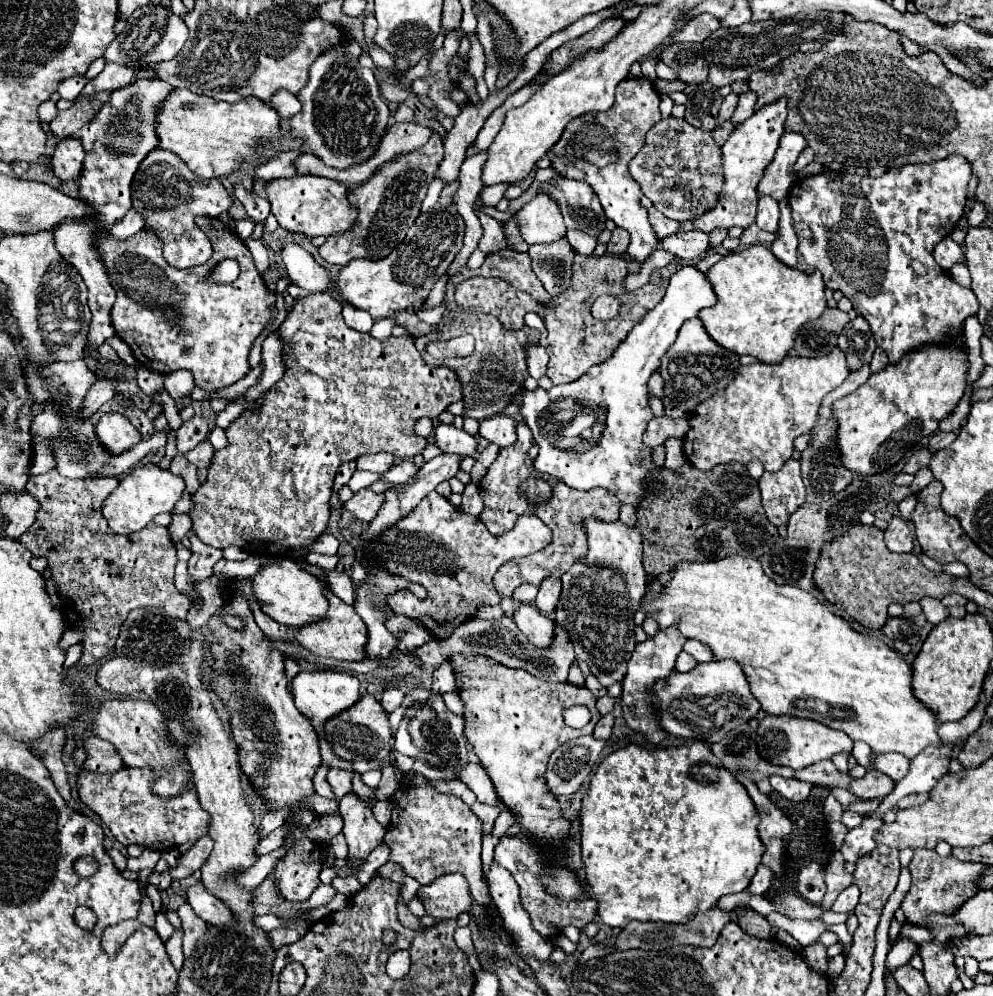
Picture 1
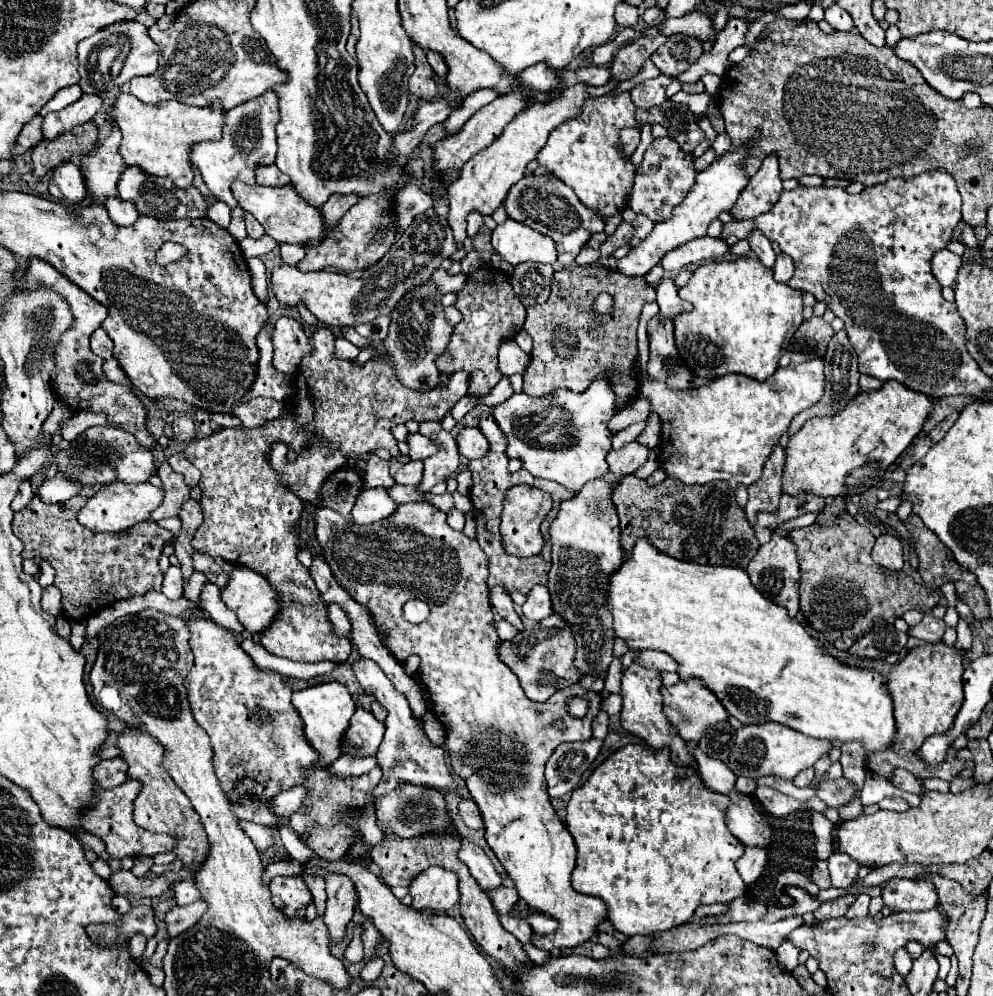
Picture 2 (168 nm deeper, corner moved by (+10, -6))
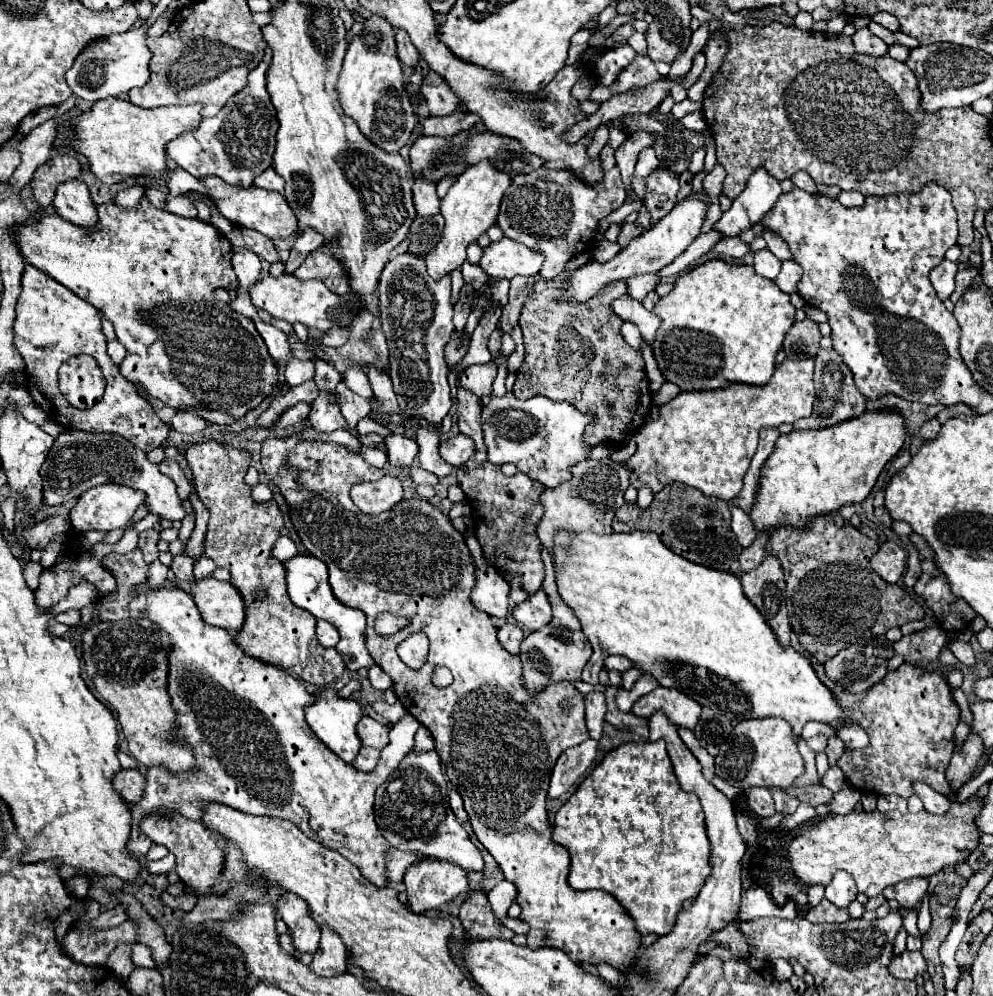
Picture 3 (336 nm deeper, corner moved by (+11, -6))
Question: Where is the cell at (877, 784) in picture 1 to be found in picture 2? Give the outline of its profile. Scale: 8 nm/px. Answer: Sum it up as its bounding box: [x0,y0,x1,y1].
[818,777,856,807]

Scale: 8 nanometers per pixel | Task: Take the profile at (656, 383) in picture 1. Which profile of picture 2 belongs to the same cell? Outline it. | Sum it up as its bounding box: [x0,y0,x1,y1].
[638,359,824,487]

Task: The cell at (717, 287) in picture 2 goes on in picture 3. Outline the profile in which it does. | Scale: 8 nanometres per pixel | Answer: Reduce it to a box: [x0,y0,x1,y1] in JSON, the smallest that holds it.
[653,259,795,391]

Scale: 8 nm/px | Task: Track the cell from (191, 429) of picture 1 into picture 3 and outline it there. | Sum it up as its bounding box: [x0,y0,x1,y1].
[171,411,207,433]

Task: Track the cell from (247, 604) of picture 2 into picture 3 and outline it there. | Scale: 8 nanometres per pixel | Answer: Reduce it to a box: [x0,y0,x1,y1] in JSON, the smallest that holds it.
[191,577,245,633]

